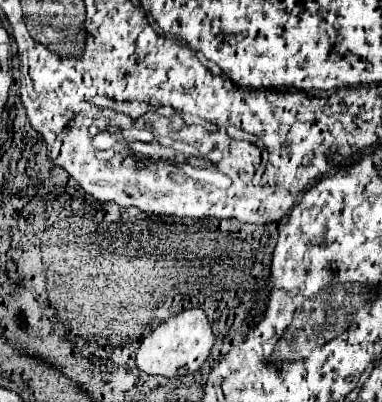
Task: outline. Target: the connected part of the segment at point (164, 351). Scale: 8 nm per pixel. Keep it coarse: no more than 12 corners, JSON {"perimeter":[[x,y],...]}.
{"perimeter":[[202,309],[158,325],[136,351],[146,375],[194,373],[214,345]]}

